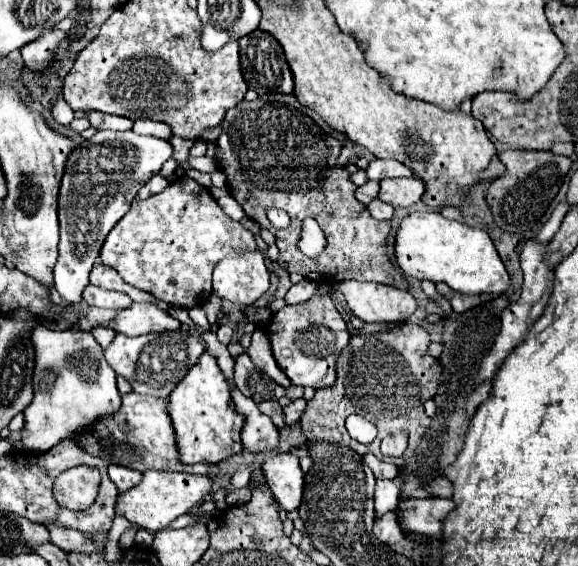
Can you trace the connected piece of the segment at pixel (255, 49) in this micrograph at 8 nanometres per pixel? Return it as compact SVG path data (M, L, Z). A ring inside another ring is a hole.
M256 29L254 33L248 33L246 37L240 39L240 69L244 75L244 81L248 83L250 89L258 91L260 95L264 93L292 93L294 91L294 79L290 65L284 57L282 45L266 31Z

